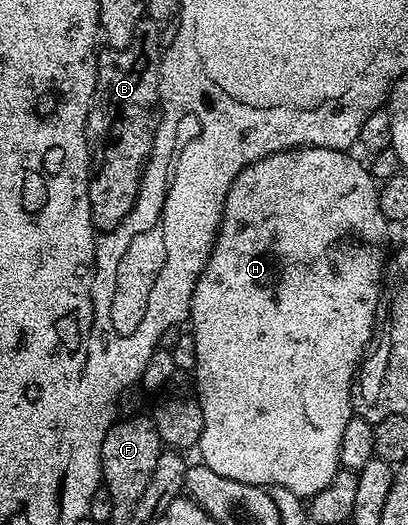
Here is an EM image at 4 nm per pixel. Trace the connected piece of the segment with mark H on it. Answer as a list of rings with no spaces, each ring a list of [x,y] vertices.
[[[298,146],[295,150],[267,154],[254,165],[245,166],[228,189],[220,232],[194,288],[190,311],[190,332],[196,345],[194,389],[204,417],[198,447],[198,453],[204,457],[201,458],[203,465],[218,472],[218,476],[238,480],[247,486],[281,486],[297,494],[301,500],[307,500],[322,492],[322,488],[326,488],[326,484],[334,480],[336,471],[341,469],[338,444],[342,440],[342,431],[346,429],[346,424],[354,417],[354,379],[373,341],[374,331],[378,326],[378,311],[382,306],[382,279],[386,269],[384,237],[390,230],[390,224],[378,208],[380,192],[377,179],[372,177],[371,169],[365,163],[363,166],[350,155],[351,153],[343,150],[331,150],[321,146]]]

